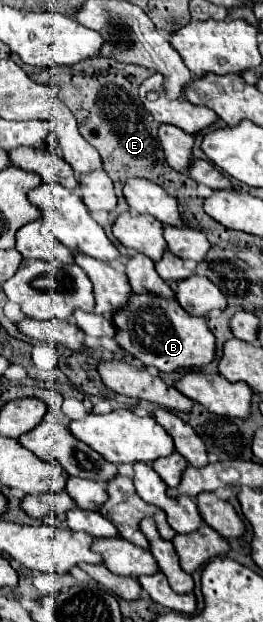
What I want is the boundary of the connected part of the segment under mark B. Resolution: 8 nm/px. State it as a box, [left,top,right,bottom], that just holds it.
[113,293,217,373]

